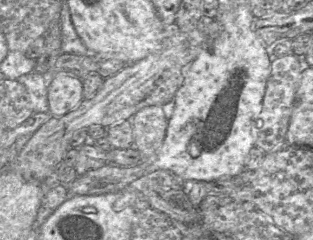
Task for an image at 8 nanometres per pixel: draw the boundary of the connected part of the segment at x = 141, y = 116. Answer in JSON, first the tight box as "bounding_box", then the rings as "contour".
{"bounding_box":[129,106,167,171],"contour":[[[147,106],[136,112],[129,119],[134,136],[134,147],[144,161],[150,166],[150,171],[157,170],[153,166],[153,158],[158,153],[165,138],[167,119],[161,106]]]}

